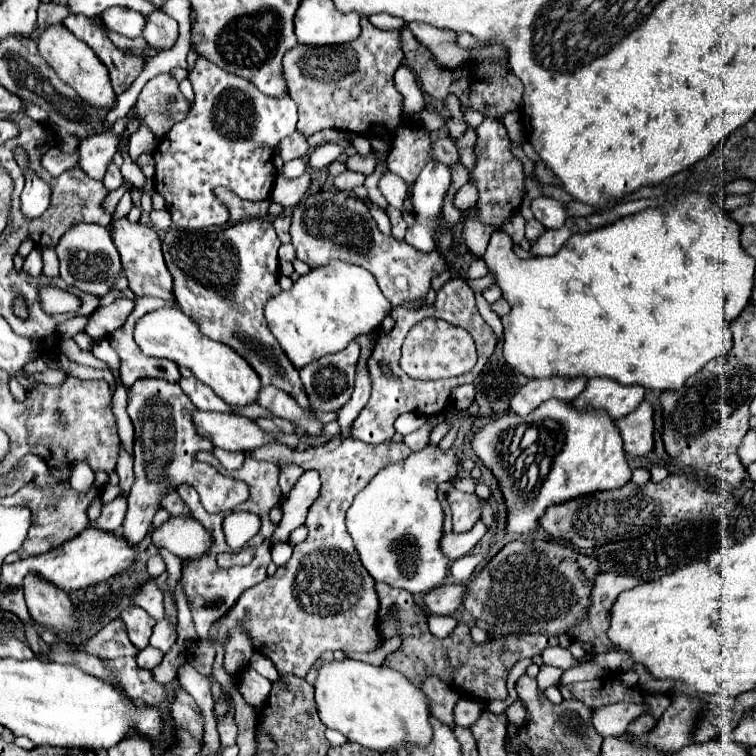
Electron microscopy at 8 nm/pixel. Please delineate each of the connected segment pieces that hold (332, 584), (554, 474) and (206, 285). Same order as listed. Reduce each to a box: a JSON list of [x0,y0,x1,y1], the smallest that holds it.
[[186,437,410,702],[472,399,630,535],[162,219,308,407]]

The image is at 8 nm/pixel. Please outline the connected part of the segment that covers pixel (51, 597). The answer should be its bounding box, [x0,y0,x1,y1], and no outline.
[22,575,78,633]

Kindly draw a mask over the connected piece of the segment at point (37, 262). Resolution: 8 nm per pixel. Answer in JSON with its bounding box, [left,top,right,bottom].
[24,247,42,275]

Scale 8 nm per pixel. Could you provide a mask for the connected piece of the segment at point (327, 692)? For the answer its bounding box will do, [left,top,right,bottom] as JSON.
[314,659,432,755]

